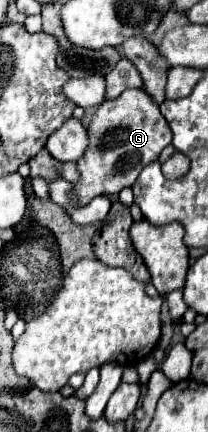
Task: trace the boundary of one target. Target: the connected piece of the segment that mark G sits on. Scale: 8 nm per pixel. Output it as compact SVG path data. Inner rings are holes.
M128 89L116 99L104 101L88 125L90 145L78 161L80 181L74 183L74 195L88 203L96 195L120 193L124 187L134 185L140 171L158 159L160 151L170 145L172 131L162 117L156 101L144 89Z

